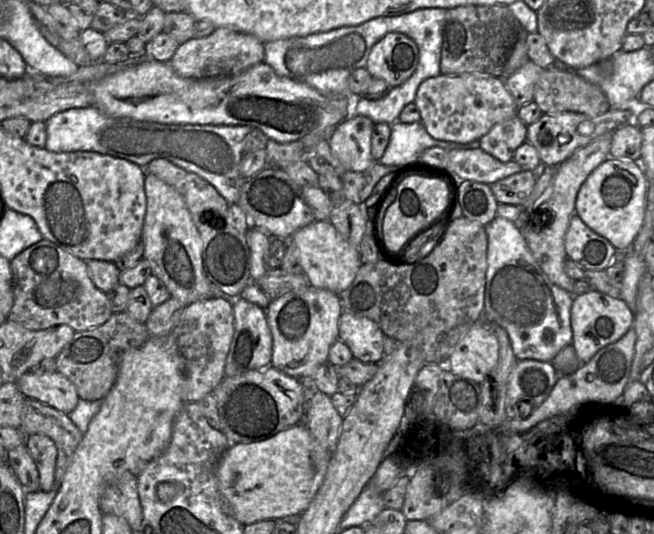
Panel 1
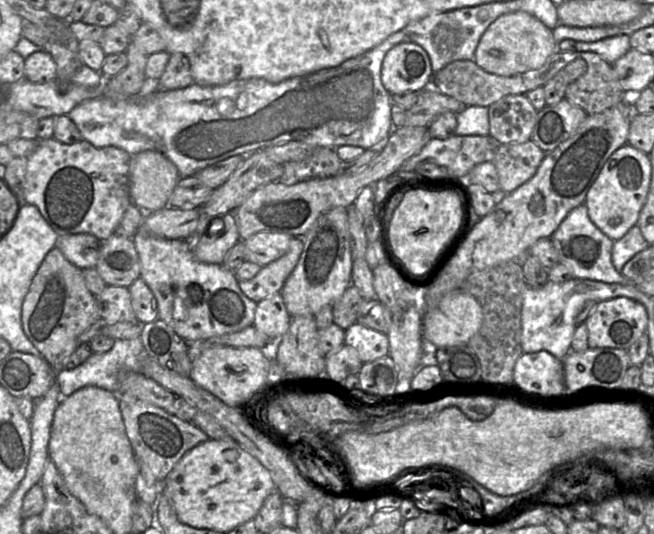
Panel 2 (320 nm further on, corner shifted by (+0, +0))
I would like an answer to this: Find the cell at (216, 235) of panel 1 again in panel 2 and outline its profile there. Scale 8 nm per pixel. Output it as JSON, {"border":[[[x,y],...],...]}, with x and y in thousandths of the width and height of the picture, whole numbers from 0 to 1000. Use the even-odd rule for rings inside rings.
{"border":[[[448,444],[436,478],[399,500],[388,521],[364,526],[367,543],[376,556],[391,567],[428,549],[437,522],[453,500],[462,468],[462,444]]]}

